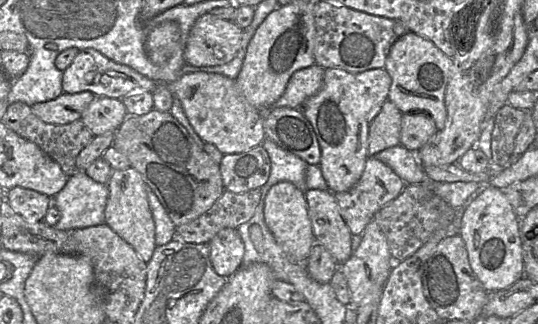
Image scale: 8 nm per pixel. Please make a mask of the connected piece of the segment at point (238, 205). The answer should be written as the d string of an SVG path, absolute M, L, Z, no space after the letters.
M260 190L244 194L224 191L205 213L175 228L174 240L192 244L208 244L222 229L237 229L254 215L260 202Z

